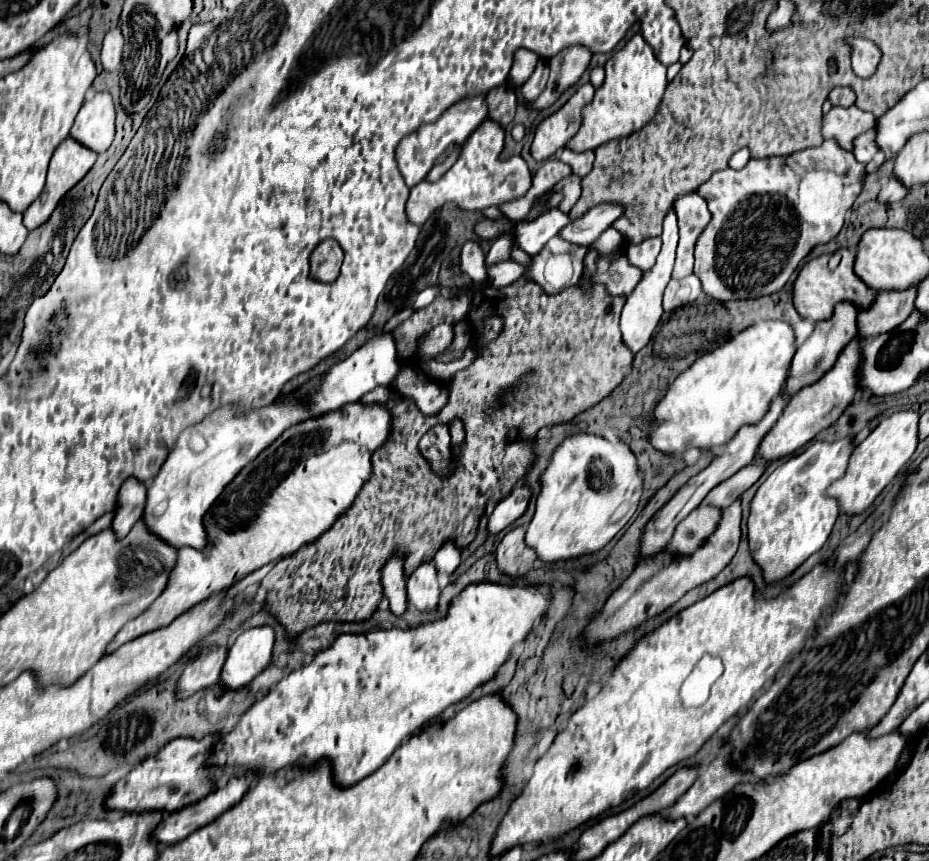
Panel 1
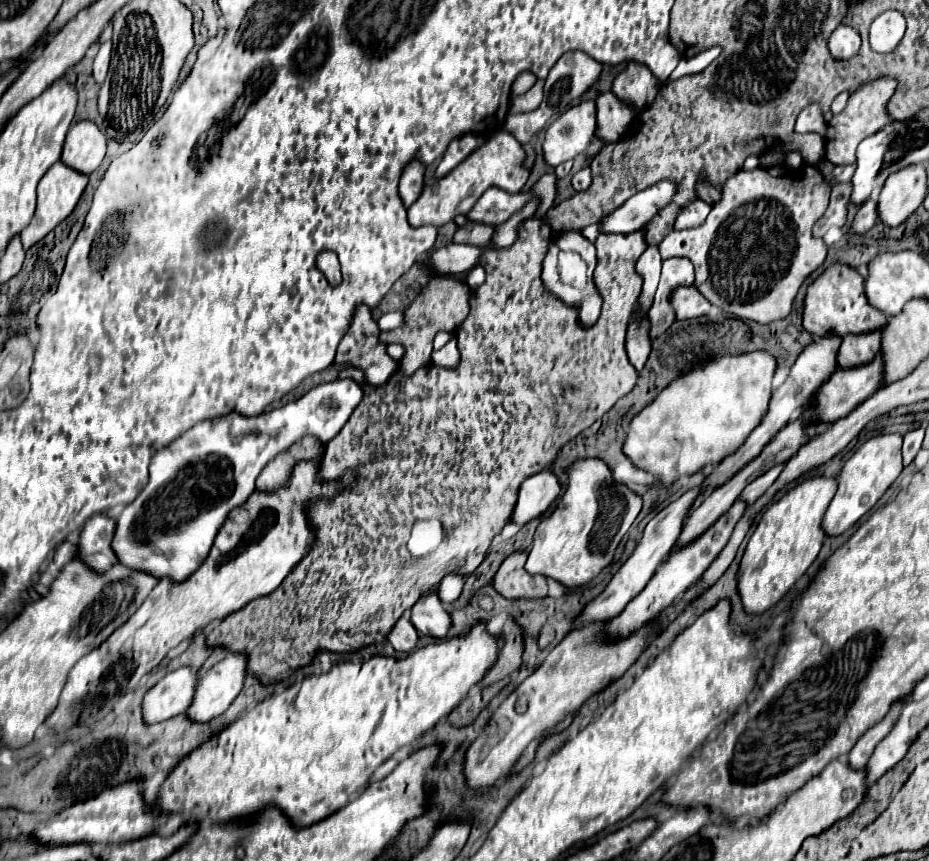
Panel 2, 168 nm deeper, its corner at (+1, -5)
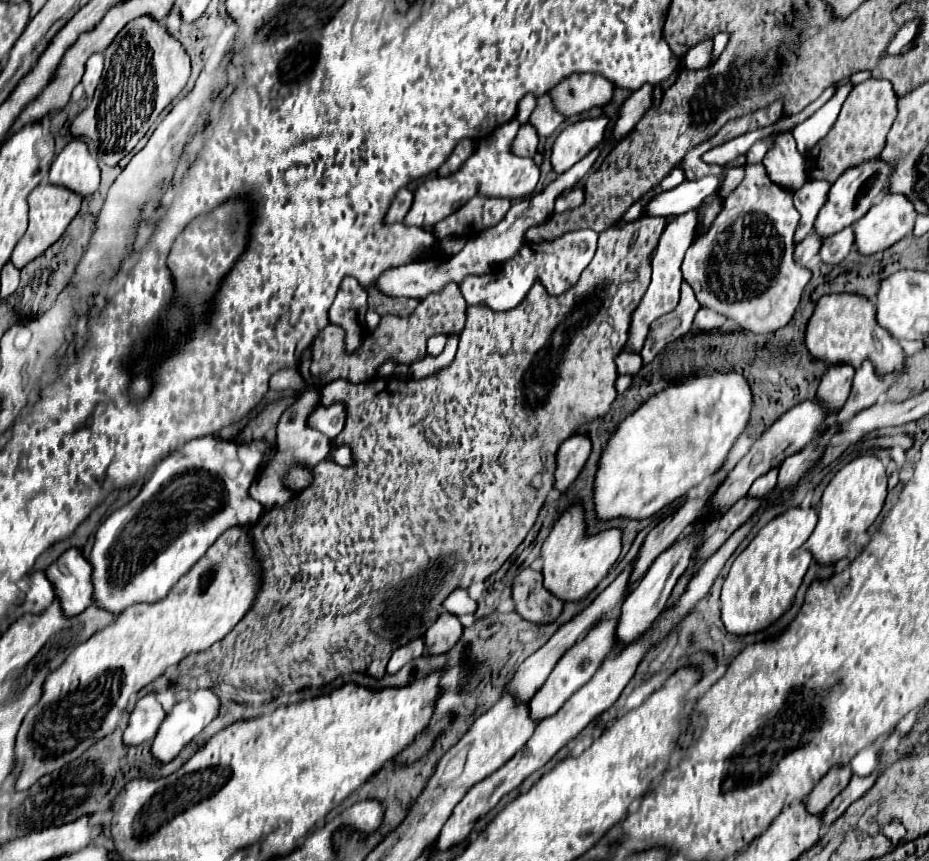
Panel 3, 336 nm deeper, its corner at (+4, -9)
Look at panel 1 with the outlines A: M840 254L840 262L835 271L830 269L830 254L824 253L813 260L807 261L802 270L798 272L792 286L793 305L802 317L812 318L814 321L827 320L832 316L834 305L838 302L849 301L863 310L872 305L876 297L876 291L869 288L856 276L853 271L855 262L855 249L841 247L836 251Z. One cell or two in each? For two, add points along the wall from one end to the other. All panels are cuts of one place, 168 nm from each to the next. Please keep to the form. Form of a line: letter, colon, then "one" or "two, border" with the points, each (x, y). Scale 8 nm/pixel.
A: one

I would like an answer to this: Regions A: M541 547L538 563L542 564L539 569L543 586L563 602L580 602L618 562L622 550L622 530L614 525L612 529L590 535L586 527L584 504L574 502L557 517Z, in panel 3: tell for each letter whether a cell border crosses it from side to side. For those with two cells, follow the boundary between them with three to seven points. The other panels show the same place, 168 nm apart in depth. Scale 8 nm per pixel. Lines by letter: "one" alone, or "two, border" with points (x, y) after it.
A: one

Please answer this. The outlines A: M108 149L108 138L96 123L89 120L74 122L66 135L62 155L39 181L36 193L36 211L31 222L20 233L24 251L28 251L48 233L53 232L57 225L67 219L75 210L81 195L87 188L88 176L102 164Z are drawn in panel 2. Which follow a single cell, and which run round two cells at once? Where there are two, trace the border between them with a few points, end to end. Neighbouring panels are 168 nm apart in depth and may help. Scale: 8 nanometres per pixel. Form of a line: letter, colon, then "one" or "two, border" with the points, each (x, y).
A: two, border (59, 160), (67, 167), (87, 176)

